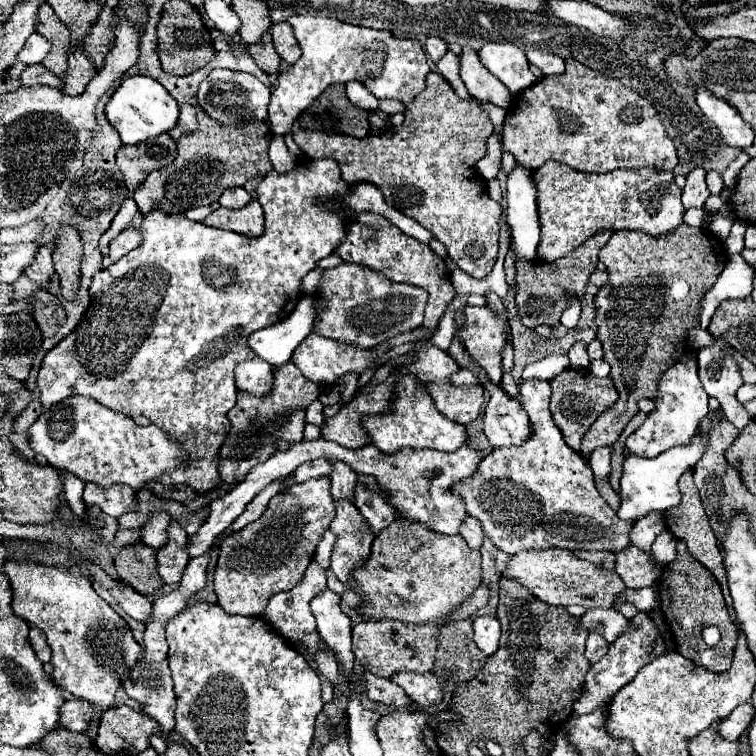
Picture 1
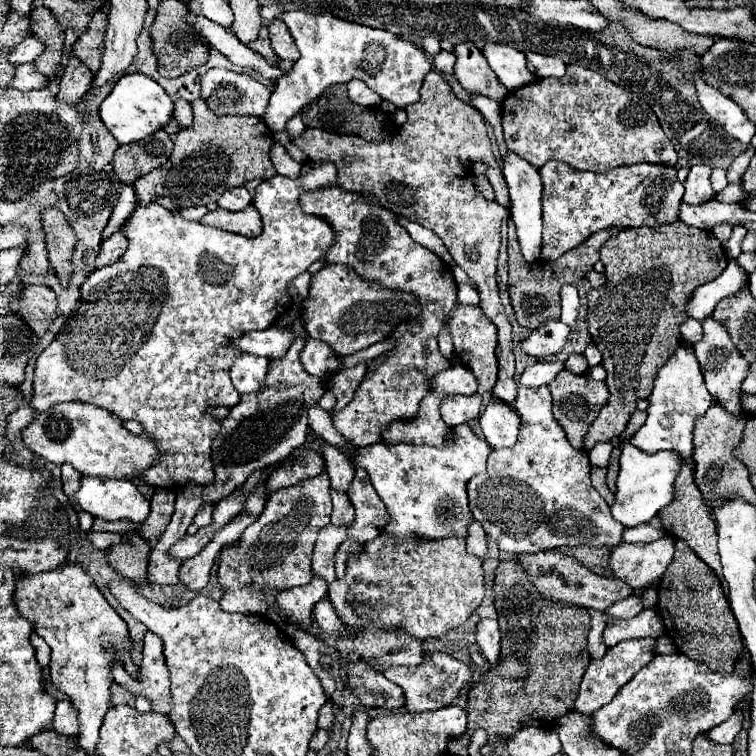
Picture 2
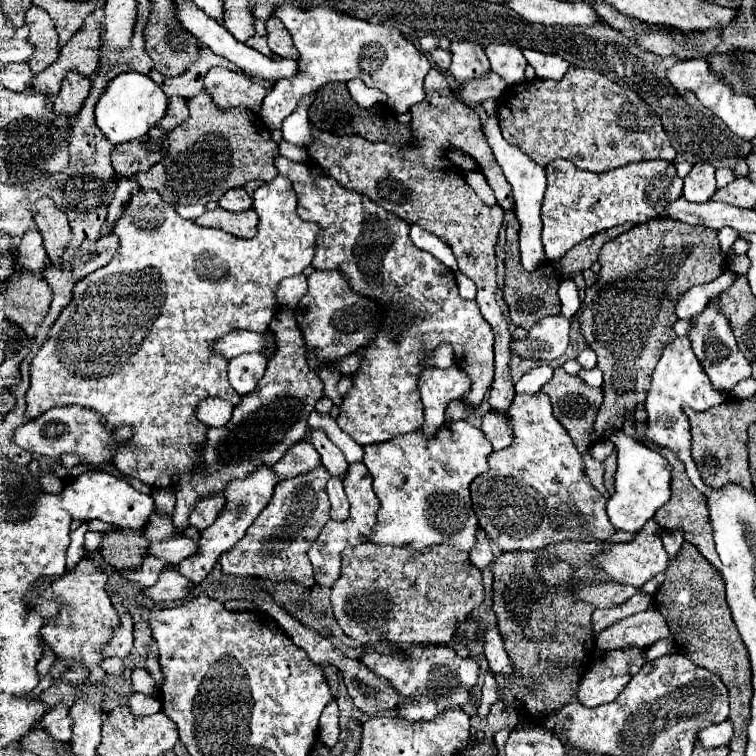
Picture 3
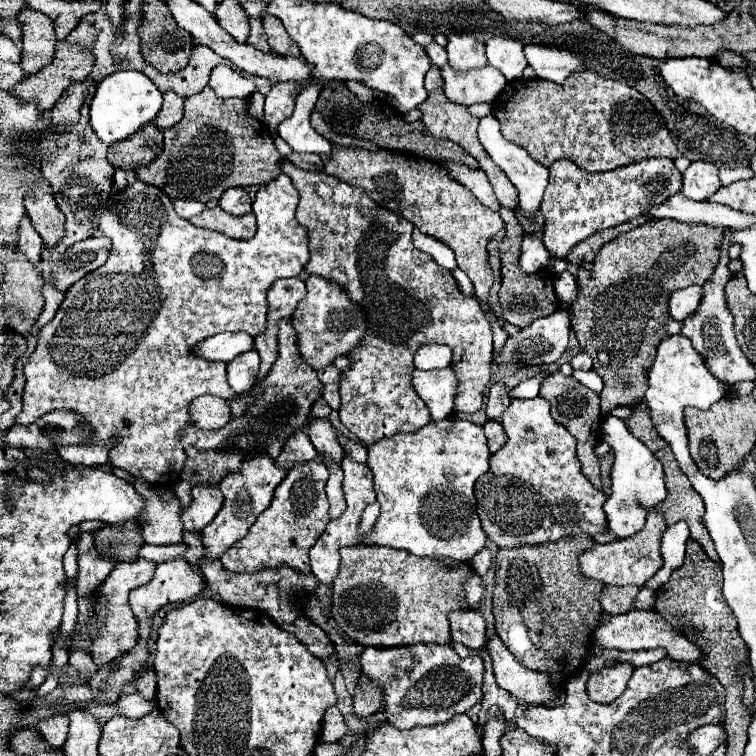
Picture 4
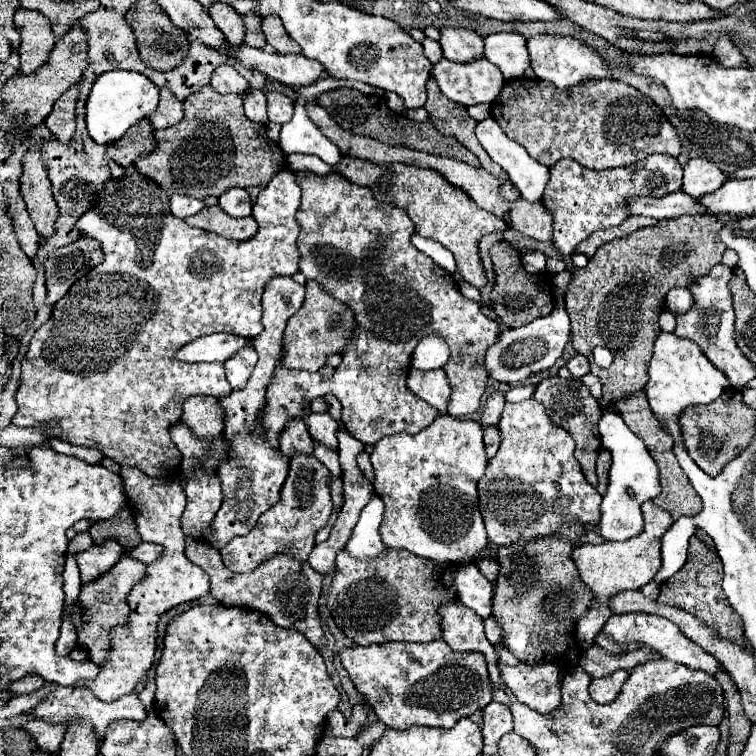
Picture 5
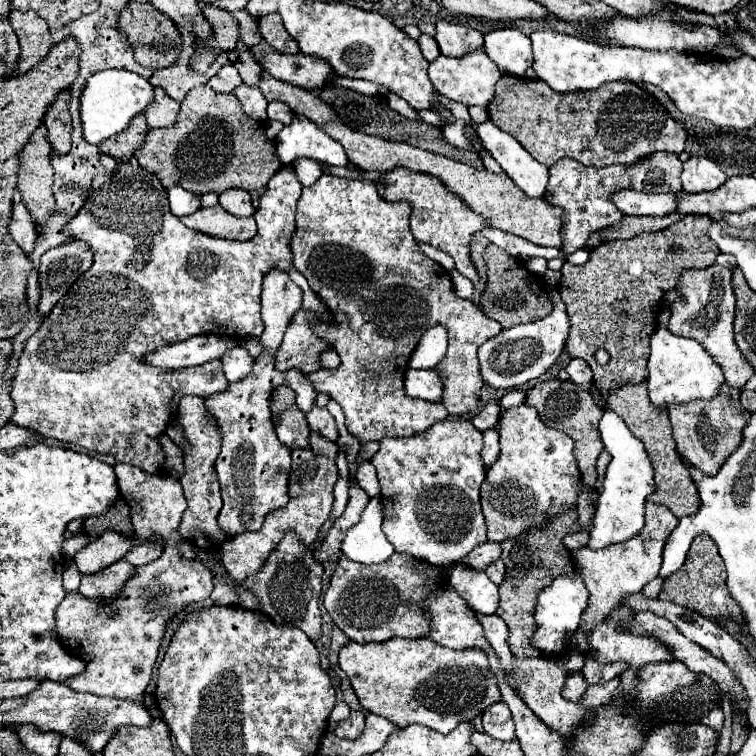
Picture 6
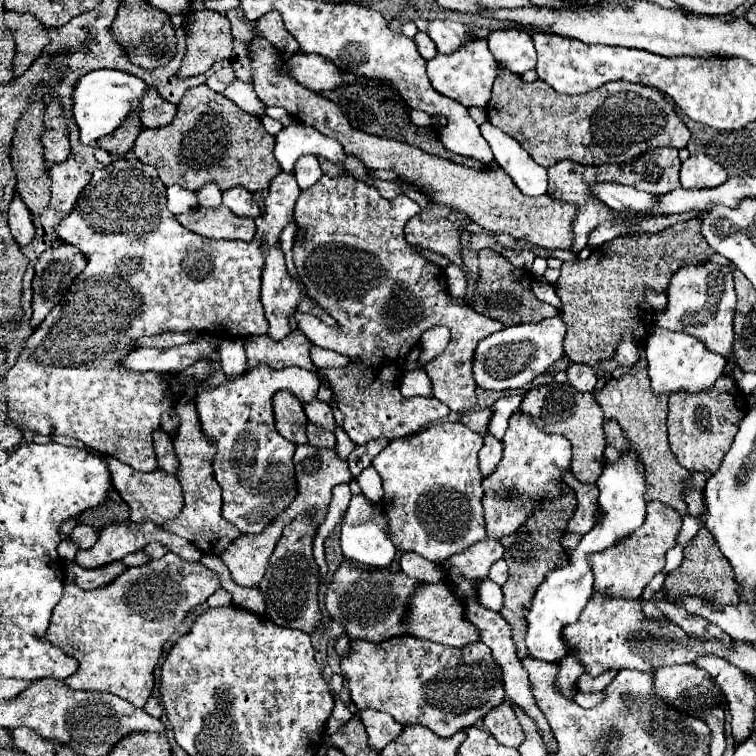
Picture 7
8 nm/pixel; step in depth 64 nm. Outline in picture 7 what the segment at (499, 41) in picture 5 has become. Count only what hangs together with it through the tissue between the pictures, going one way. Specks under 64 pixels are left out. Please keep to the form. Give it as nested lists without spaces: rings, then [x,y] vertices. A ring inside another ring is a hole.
[[[496,30],[488,36],[488,46],[494,52],[496,62],[504,64],[508,70],[522,76],[536,68],[536,50],[532,36],[524,30]]]

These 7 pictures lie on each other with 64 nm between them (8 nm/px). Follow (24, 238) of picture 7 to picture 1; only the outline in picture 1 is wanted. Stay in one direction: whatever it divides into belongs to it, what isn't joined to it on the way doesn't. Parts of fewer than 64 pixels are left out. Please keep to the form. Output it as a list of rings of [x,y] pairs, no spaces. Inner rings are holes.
[[[40,246],[36,250],[36,258],[34,262],[24,268],[24,274],[34,280],[36,284],[44,284],[48,280],[52,280],[54,276],[54,264],[52,264],[52,250],[48,246]]]

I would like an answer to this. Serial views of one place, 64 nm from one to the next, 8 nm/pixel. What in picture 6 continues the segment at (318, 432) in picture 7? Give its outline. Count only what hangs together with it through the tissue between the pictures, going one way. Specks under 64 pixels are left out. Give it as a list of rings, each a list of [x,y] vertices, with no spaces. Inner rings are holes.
[[[310,432],[310,448],[318,454],[324,454],[324,456],[332,456],[332,460],[336,458],[336,452],[338,452],[338,444],[332,442],[332,440],[326,440],[324,436],[316,434],[316,432]]]

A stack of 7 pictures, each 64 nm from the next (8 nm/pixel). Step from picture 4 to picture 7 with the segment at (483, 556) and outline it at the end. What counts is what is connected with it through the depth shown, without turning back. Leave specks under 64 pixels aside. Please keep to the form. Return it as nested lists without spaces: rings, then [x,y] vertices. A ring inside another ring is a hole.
[[[498,560],[492,568],[490,568],[490,580],[496,582],[498,586],[502,586],[508,580],[508,566],[504,560]]]

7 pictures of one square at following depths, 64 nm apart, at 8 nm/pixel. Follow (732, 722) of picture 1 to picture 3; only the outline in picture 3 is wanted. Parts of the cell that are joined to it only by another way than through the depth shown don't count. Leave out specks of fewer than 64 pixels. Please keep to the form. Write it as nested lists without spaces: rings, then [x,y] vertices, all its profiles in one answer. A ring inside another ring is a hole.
[[[726,720],[726,722],[720,722],[720,724],[714,724],[714,726],[706,726],[698,732],[698,742],[710,750],[710,748],[716,748],[716,746],[726,746],[732,738],[732,722]]]

